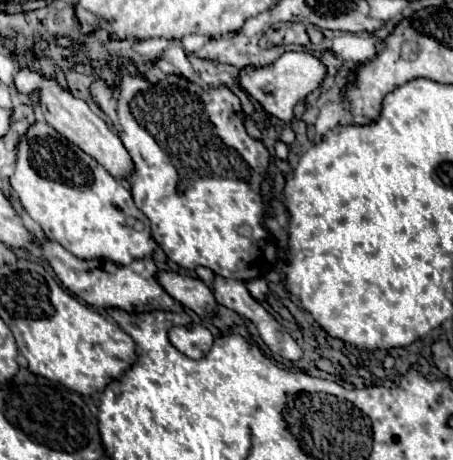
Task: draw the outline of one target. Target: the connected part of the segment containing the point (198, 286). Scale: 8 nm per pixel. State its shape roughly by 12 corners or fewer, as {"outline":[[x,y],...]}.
{"outline":[[158,271],[156,281],[196,315],[216,313],[216,299],[202,279]]}

